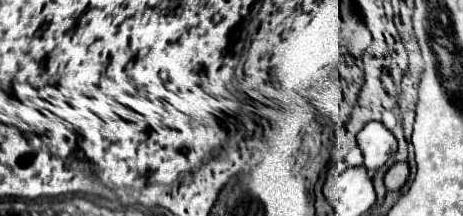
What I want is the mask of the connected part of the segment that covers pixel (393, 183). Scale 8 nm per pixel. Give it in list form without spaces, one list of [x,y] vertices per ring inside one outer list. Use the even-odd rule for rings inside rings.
[[[396,163],[394,167],[388,169],[388,173],[384,175],[384,183],[388,191],[400,191],[402,185],[408,181],[410,177],[410,169],[408,163]]]

